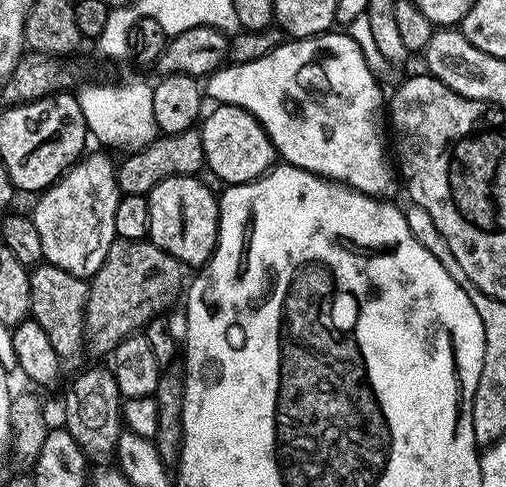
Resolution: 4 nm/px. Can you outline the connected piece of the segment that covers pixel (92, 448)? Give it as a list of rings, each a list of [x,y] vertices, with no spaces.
[[[109,366],[90,367],[82,371],[70,383],[66,391],[66,420],[64,426],[72,433],[76,445],[86,454],[87,460],[95,464],[106,465],[115,458],[118,449],[118,437],[124,430],[124,419],[120,412],[124,400],[116,385],[116,377]]]

